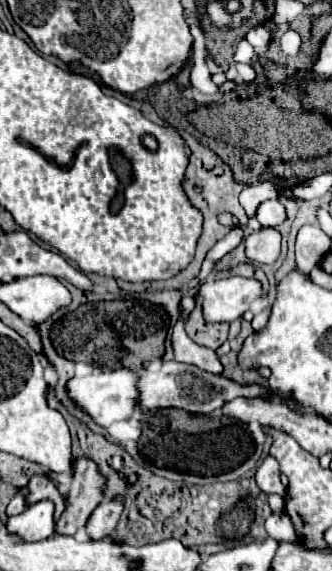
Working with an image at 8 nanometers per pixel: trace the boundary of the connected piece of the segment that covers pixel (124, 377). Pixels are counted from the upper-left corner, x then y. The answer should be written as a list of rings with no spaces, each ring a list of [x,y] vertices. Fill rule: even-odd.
[[[128,368],[110,370],[110,372],[96,372],[96,374],[84,376],[84,378],[72,378],[68,382],[68,392],[74,398],[74,402],[104,428],[108,428],[112,422],[128,420],[140,406],[138,376]]]

